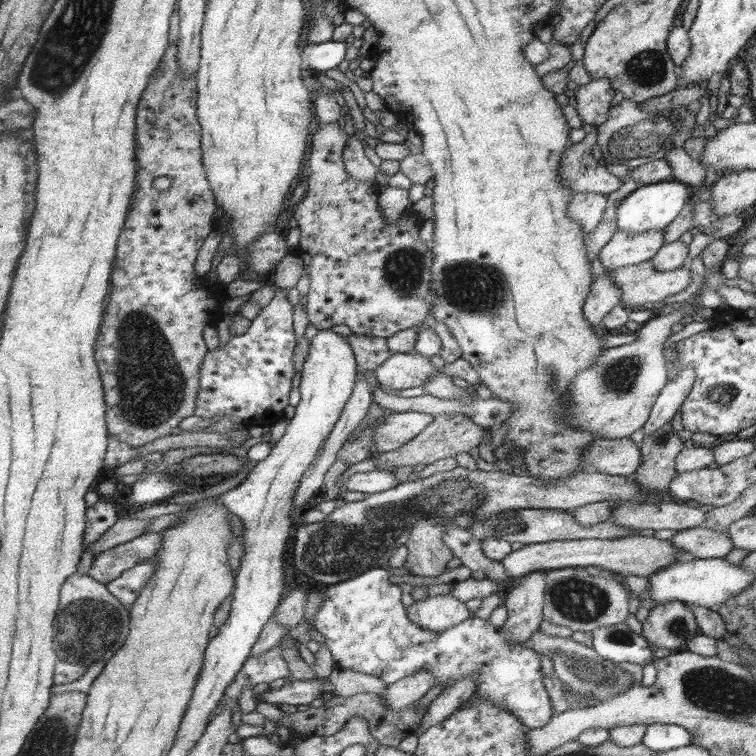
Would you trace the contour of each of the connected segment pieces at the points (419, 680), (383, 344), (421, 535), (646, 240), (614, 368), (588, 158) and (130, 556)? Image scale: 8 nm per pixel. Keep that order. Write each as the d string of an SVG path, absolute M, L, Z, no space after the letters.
M421 670L387 686L381 697L392 710L404 710L420 700L434 685L434 677L429 672Z
M352 333L347 336L347 343L354 349L360 368L365 370L378 368L392 354L387 338Z
M420 520L405 546L409 553L404 567L415 575L438 576L446 570L446 562L454 558L450 546L444 542L444 528L432 520Z
M663 230L644 233L618 232L598 253L600 263L606 271L651 261L665 243Z
M674 309L672 313L657 317L640 325L637 339L630 344L604 349L595 363L580 371L571 380L567 396L567 420L570 426L595 432L600 439L629 438L636 430L646 426L652 404L667 386L667 362L662 344L672 335L670 330L685 315Z
M592 128L592 132L582 142L569 144L563 152L559 176L561 183L571 190L572 195L580 192L609 195L624 183L610 174L605 166L600 166L598 160L590 154L592 147L597 144L596 129Z
M160 532L144 533L125 544L101 552L95 557L87 574L108 584L118 578L125 570L153 558L160 546L162 546Z

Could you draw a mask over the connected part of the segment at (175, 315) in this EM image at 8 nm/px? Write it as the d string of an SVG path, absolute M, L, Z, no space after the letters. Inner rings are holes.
M173 44L172 48L168 48L166 56L162 57L162 71L158 71L158 77L156 79L149 80L147 88L144 89L142 94L142 100L138 104L138 114L136 114L136 156L139 158L137 163L140 165L138 192L136 198L132 201L132 210L128 213L128 220L126 220L126 228L122 230L120 234L120 240L118 240L118 254L116 254L116 270L112 272L112 290L110 293L110 303L106 307L106 313L104 313L104 322L100 326L99 342L97 342L96 356L100 367L100 372L103 375L104 392L107 395L107 423L109 429L117 439L129 444L132 447L141 447L142 445L152 443L156 439L163 438L163 436L172 435L172 429L176 428L184 418L192 416L197 410L197 396L199 396L200 382L201 382L201 367L203 364L204 356L207 356L208 346L204 344L204 338L202 338L202 330L204 326L212 326L215 323L220 322L224 318L222 312L222 305L228 301L230 296L226 295L223 291L224 283L214 283L210 286L208 278L194 274L194 258L204 242L204 238L212 232L212 218L214 218L214 212L218 210L214 206L215 193L212 192L211 185L207 179L207 173L204 170L203 162L201 161L201 143L202 143L202 131L199 124L198 108L195 105L198 99L198 89L196 88L195 76L197 72L193 74L181 74L181 68L179 68L179 54L178 47ZM157 176L167 176L172 179L172 184L169 189L160 191L156 189L152 182ZM182 212L184 212L184 228L206 228L206 230L182 230Z

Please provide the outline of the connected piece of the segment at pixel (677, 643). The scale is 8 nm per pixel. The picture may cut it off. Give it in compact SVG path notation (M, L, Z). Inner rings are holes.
M673 601L652 608L642 635L656 646L676 652L686 651L687 640L700 632L686 603Z

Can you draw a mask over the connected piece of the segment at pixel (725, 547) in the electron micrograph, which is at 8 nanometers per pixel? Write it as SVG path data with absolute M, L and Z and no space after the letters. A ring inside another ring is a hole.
M704 526L678 531L671 540L674 547L684 549L696 559L725 558L734 550L728 530L716 532Z

